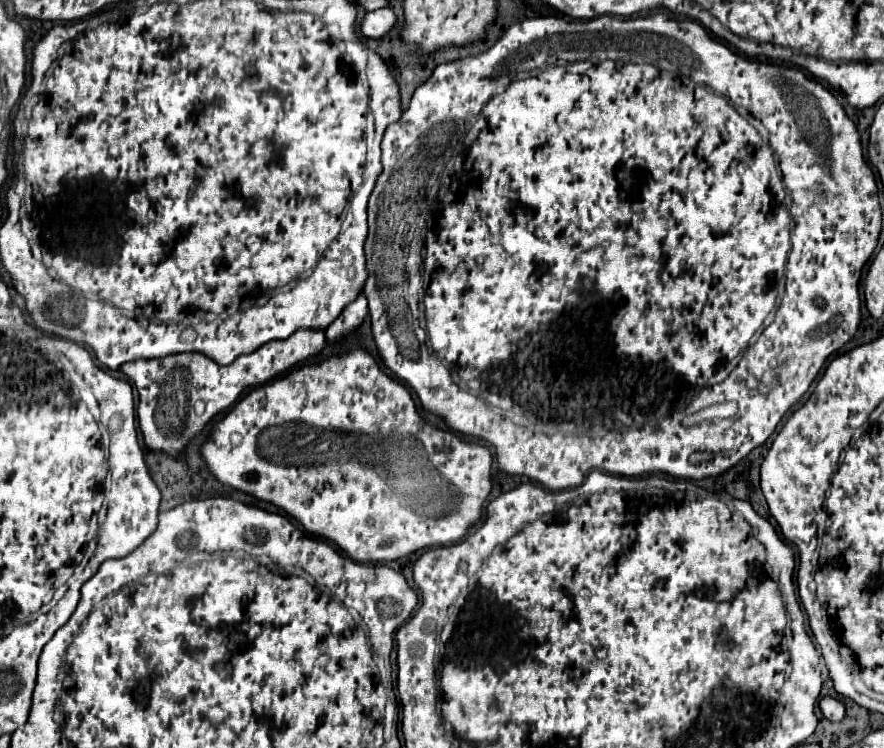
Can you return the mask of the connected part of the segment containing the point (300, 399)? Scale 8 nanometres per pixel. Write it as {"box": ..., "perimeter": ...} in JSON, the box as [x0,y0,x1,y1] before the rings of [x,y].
{"box":[202,347,492,563],"perimeter":[[[347,347],[343,351],[340,350],[335,353],[334,357],[320,359],[309,365],[304,364],[293,368],[284,377],[278,377],[276,381],[270,381],[264,387],[260,385],[260,387],[252,389],[250,395],[246,395],[242,401],[238,401],[234,405],[234,409],[228,411],[214,425],[212,437],[202,447],[202,455],[208,463],[208,469],[212,471],[212,475],[218,481],[232,485],[238,491],[250,493],[262,501],[270,501],[270,503],[282,507],[286,513],[296,517],[304,525],[306,531],[334,541],[340,549],[344,549],[358,563],[394,561],[394,559],[406,557],[406,555],[410,555],[418,549],[424,549],[424,547],[456,543],[458,539],[462,539],[466,535],[468,527],[476,525],[482,519],[484,503],[486,503],[486,497],[490,495],[490,489],[492,489],[492,481],[490,481],[492,457],[490,457],[490,451],[478,443],[468,443],[468,441],[456,437],[454,433],[440,431],[440,429],[434,429],[432,425],[424,423],[424,419],[416,411],[414,401],[412,401],[410,393],[406,391],[406,387],[402,387],[398,381],[390,379],[376,365],[376,361],[359,347]]]}

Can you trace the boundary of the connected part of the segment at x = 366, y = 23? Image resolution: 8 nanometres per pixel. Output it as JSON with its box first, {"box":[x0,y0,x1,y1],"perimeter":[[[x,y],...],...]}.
{"box":[362,7,398,39],"perimeter":[[[388,7],[378,9],[374,13],[366,13],[366,17],[362,21],[362,35],[372,37],[372,39],[380,39],[396,27],[396,21],[398,21],[396,13]]]}

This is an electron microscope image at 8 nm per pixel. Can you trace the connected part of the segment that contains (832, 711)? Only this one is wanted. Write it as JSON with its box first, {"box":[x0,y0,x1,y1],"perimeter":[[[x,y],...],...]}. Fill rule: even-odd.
{"box":[820,697,844,723],"perimeter":[[[824,697],[824,699],[820,699],[820,709],[822,709],[822,715],[828,719],[828,721],[832,721],[832,723],[838,723],[838,721],[842,721],[844,719],[844,705],[838,701],[838,699],[834,699],[834,697]]]}

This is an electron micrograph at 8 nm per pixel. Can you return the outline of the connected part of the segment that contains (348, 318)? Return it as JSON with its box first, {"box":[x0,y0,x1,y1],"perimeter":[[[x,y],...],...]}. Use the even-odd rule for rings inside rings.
{"box":[326,295,368,343],"perimeter":[[[358,295],[358,299],[354,303],[350,303],[350,307],[346,307],[346,311],[342,311],[342,315],[328,327],[326,339],[330,343],[338,343],[344,335],[356,331],[364,323],[366,315],[368,315],[366,297]]]}

